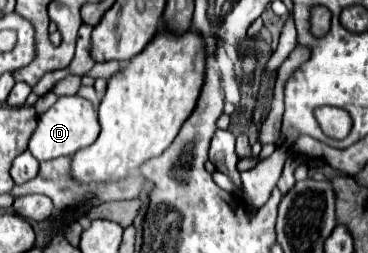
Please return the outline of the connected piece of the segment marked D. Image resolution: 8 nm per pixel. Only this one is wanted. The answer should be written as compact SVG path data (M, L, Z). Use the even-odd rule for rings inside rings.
M62 96L56 100L56 104L50 110L46 110L38 118L38 128L34 130L34 134L30 138L28 150L40 162L54 160L60 156L72 156L80 148L94 142L98 138L98 134L100 134L100 126L98 126L98 114L96 114L94 106L82 96Z

